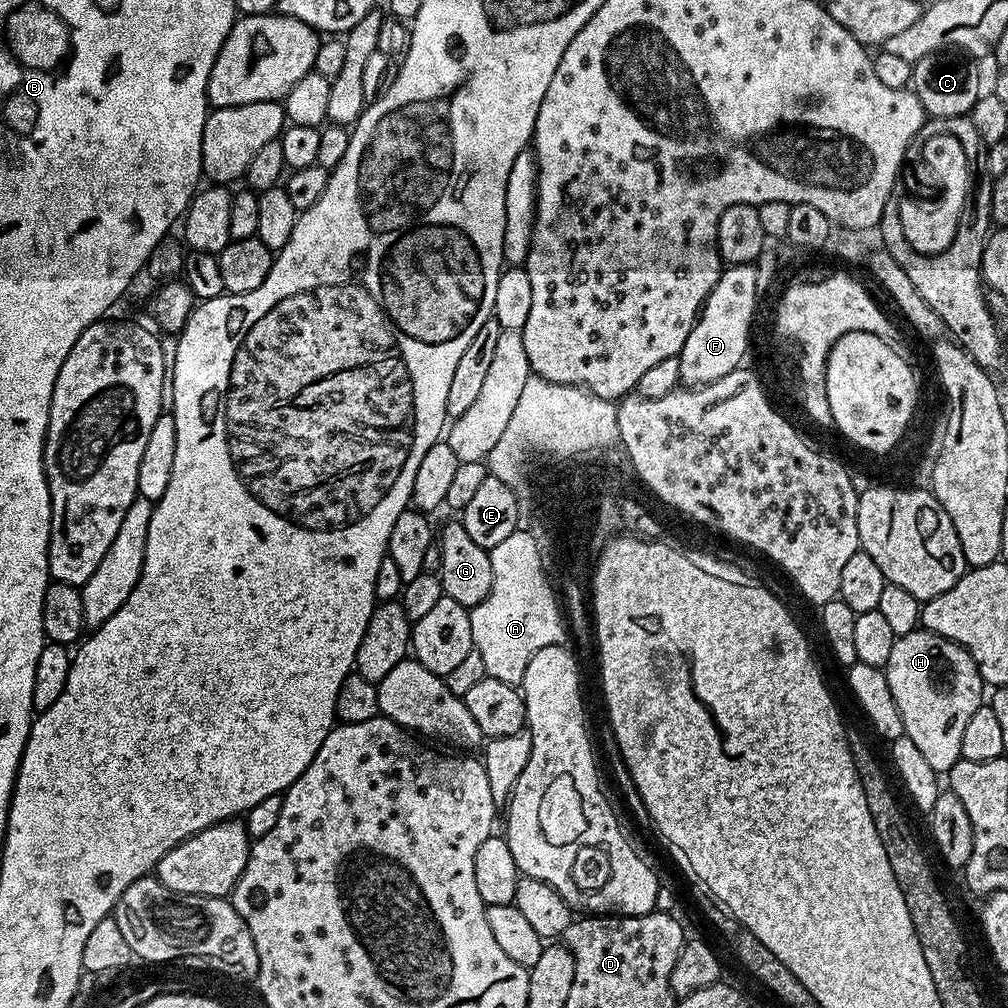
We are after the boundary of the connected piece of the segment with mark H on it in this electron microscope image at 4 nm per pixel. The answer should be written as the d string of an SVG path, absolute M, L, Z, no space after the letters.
M917 630L896 638L894 650L890 650L886 671L890 694L894 694L894 702L902 714L904 735L910 738L910 742L914 742L914 746L918 746L920 753L926 757L926 762L930 762L937 774L947 774L960 760L962 733L966 731L966 725L974 710L981 708L986 700L986 685L980 677L974 658L970 658L968 651L952 640L927 630Z

